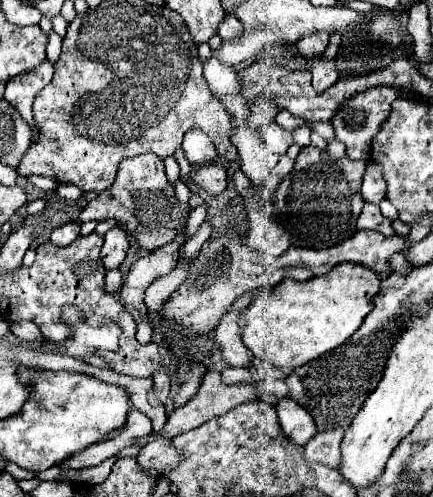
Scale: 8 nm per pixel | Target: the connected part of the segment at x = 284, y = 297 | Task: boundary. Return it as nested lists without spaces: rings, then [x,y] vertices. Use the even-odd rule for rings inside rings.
[[[354,262],[338,264],[326,276],[304,282],[282,280],[272,290],[252,296],[252,302],[240,316],[242,342],[262,362],[294,370],[344,344],[374,308],[372,298],[378,290],[378,274]]]

